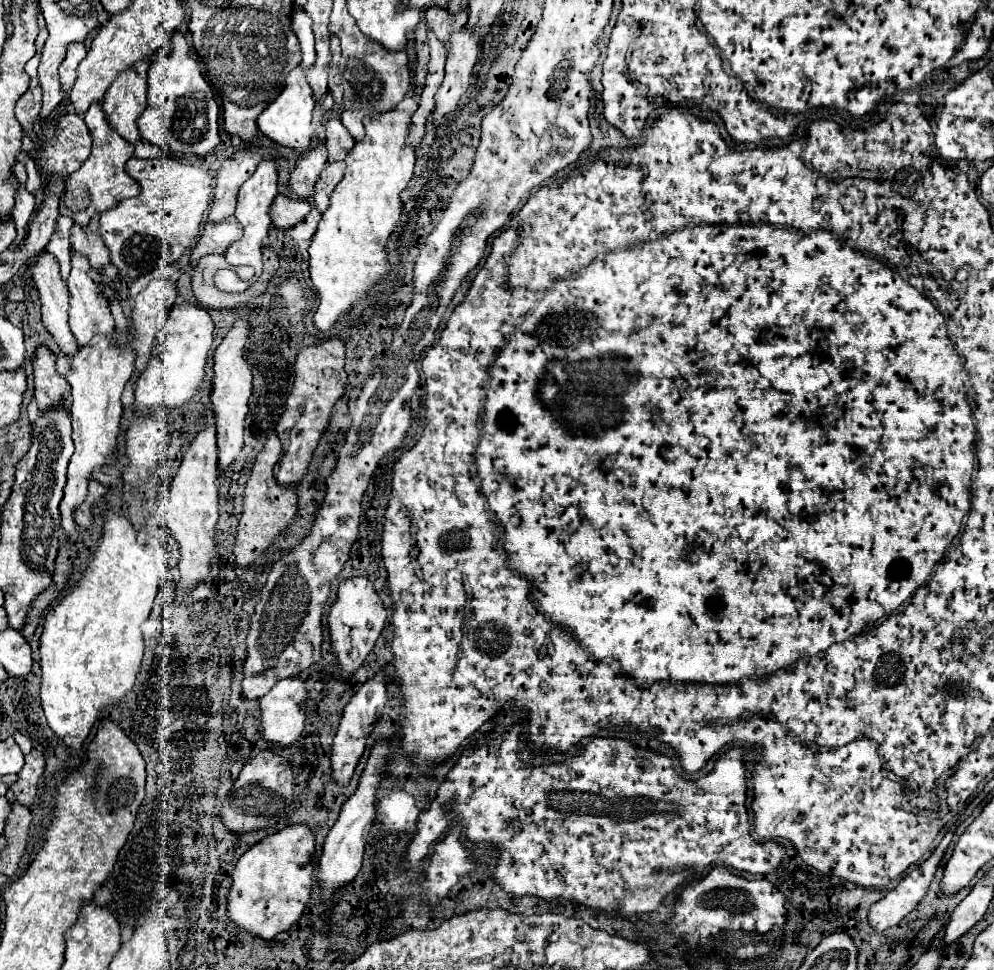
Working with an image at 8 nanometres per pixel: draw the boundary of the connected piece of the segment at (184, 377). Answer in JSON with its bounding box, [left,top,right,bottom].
[134,301,214,413]

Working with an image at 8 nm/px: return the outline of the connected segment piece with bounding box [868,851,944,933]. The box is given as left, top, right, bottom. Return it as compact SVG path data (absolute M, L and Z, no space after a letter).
M934 851L920 867L912 869L884 899L870 907L868 923L876 933L898 925L910 911L914 911L914 907L926 895L932 877L942 861L942 855L944 853Z

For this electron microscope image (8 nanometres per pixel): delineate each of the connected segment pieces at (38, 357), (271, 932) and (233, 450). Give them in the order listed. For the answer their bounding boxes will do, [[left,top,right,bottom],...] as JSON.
[[32,345,70,411],[228,825,314,941],[212,319,252,471]]

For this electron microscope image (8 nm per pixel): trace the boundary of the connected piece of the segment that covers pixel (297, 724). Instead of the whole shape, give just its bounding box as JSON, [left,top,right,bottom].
[260,679,306,747]

